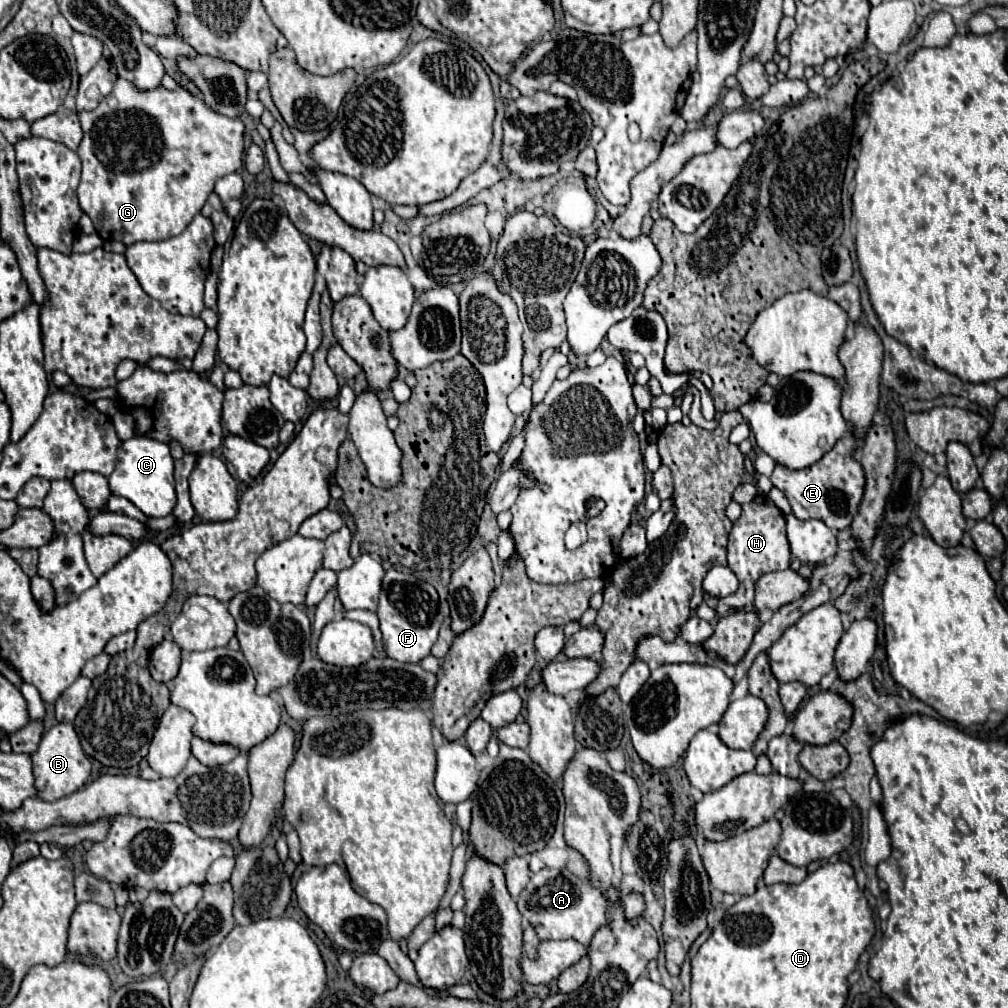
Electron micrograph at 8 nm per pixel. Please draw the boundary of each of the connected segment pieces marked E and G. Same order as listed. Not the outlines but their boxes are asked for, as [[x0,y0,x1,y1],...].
[[771,434,865,530],[77,78,245,246]]

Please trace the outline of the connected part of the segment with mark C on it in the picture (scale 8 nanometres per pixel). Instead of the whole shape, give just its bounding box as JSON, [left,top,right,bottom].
[109,436,175,518]

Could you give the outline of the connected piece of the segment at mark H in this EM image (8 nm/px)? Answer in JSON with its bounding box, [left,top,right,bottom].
[723,496,791,610]

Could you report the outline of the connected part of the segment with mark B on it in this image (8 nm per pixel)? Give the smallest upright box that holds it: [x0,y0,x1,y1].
[31,724,91,802]

